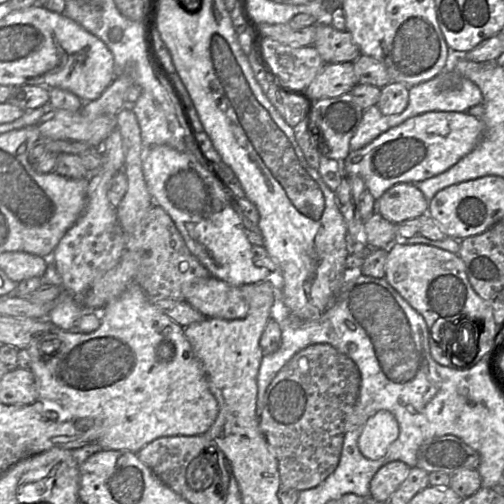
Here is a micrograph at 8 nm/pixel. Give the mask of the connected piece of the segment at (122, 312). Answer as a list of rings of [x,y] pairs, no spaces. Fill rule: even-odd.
[[[131,283],[121,295],[106,304],[101,310],[100,318],[100,327],[91,333],[57,330],[33,338],[26,349],[31,357],[30,371],[35,377],[39,399],[54,401],[62,407],[62,416],[56,421],[73,421],[77,429],[85,435],[88,443],[96,443],[102,450],[127,450],[133,453],[138,453],[144,446],[161,437],[206,434],[217,418],[218,403],[209,389],[204,368],[184,334],[184,328],[158,309],[154,301],[136,283]],[[164,342],[172,344],[175,349],[174,358],[169,362],[160,361],[156,355],[157,347]]]

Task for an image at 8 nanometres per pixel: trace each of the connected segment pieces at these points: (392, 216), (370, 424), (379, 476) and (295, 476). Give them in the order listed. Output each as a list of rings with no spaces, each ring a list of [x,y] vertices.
[[[398,183],[375,202],[375,212],[393,224],[428,214],[429,202],[411,183]]]
[[[380,410],[367,420],[359,437],[359,450],[367,459],[379,460],[398,437],[399,425],[394,415]]]
[[[392,461],[382,466],[370,482],[370,496],[379,502],[388,502],[410,469],[402,461]]]
[[[329,344],[299,351],[282,367],[264,395],[259,427],[278,461],[281,486],[299,492],[315,488],[338,467],[345,434],[353,429],[353,411],[359,398],[361,374],[357,365]]]

